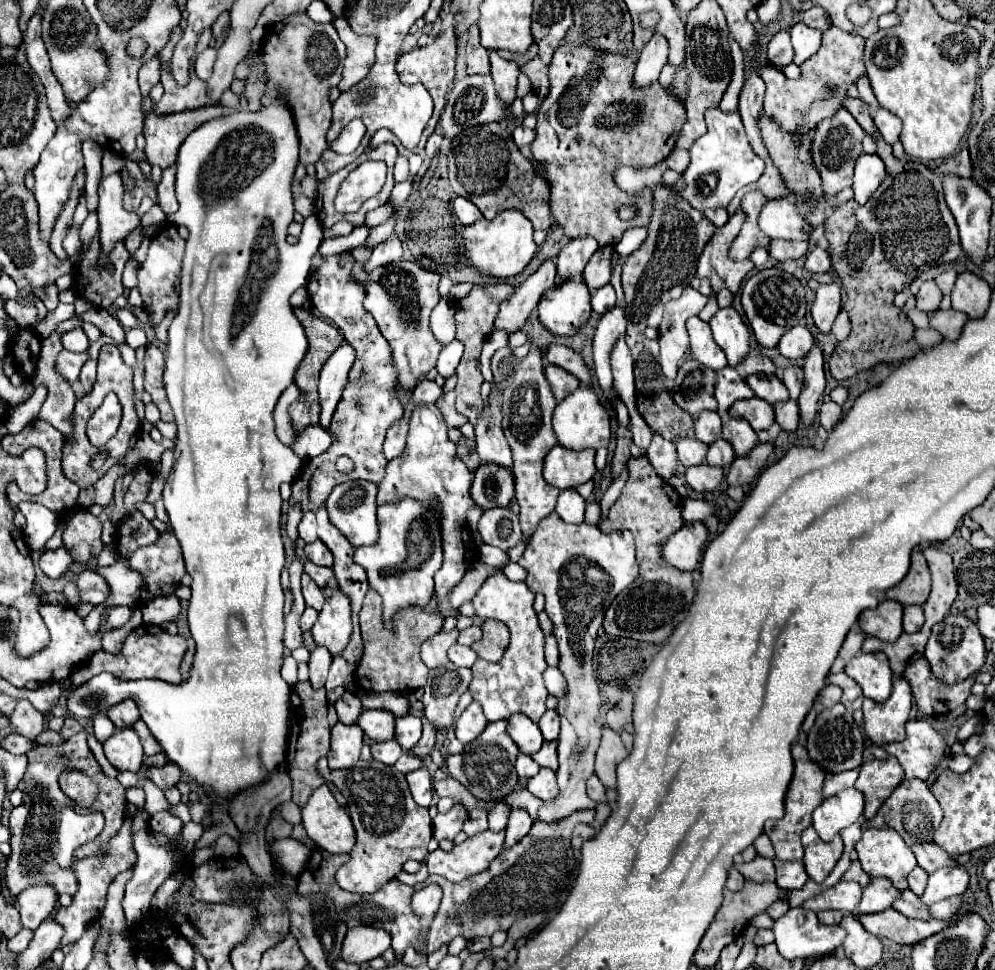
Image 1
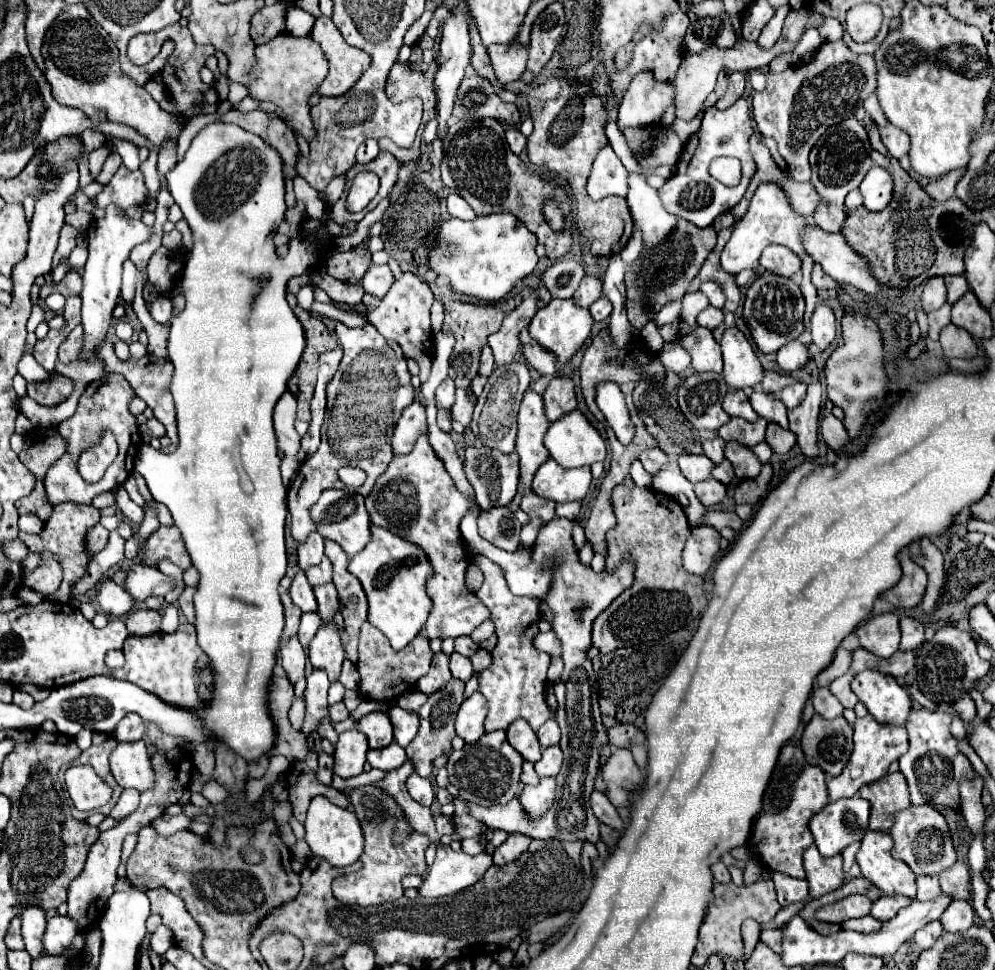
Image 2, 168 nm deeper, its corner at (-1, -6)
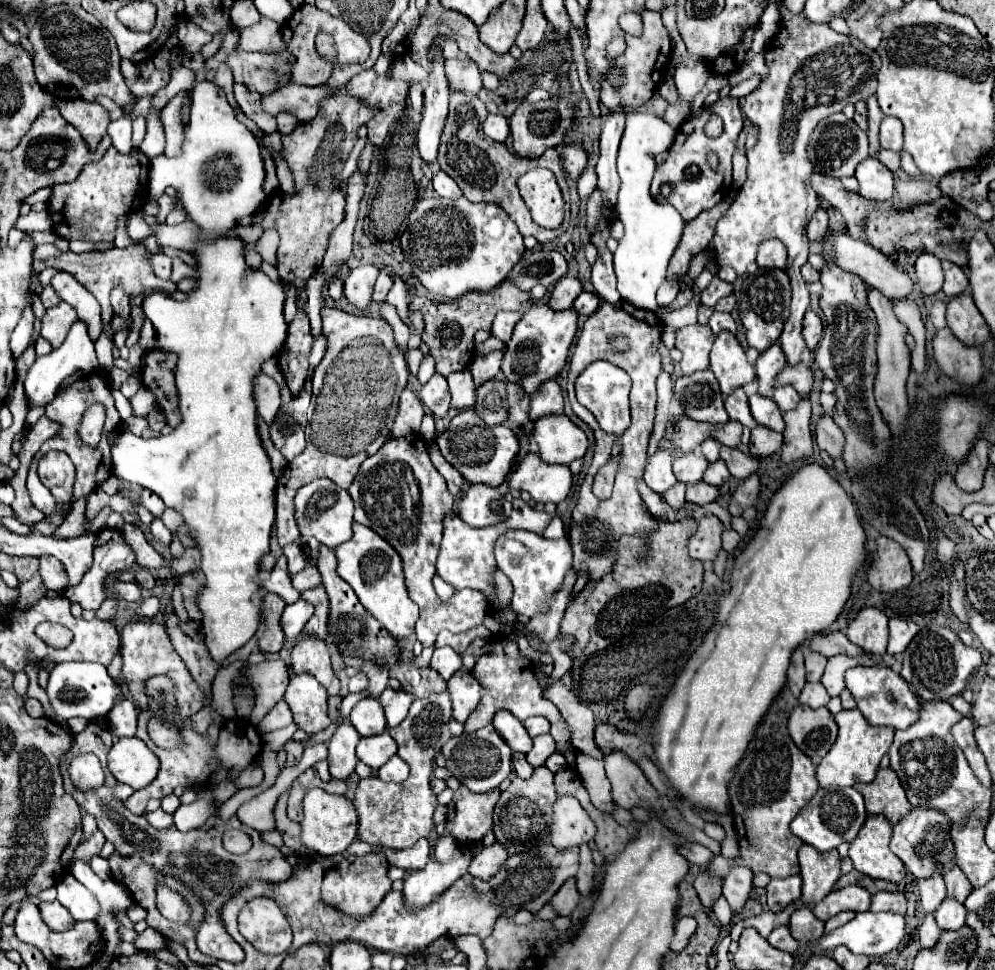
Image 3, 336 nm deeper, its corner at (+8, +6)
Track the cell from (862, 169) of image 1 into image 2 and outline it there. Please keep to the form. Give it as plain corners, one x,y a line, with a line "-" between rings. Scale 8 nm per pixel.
873,165
865,179
861,181
861,193
863,193
863,205
869,211
883,211
893,195
893,179
887,169

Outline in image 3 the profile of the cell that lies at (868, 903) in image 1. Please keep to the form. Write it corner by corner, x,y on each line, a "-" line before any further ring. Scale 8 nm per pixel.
878,891
872,895
870,911
894,911
894,913
906,913
906,897
902,891

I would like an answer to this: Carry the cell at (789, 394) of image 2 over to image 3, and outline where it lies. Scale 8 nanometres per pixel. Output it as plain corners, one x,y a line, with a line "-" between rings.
782,385
782,387
776,387
776,389
774,389
772,399
778,403
780,411
788,411
788,409
794,409
794,407
798,405
800,395
798,395
798,391
794,391
794,387

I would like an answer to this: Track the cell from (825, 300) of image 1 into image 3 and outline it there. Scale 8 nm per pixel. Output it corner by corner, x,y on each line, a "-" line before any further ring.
812,309
806,311
804,315
804,341
808,345
810,351
814,351
818,347
818,341
822,339
822,331
824,331
824,325
822,325
822,319
818,313
814,313

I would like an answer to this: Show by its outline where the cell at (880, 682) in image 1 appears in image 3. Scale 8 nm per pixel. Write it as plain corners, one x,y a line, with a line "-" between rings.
852,667
846,671
846,689
850,689
856,699
856,707
872,725
890,725
896,729
906,729
918,717
918,697
910,691
910,685
890,667

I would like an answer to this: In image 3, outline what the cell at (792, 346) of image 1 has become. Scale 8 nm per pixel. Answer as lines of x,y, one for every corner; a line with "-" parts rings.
776,341
772,343
764,353
760,353
756,361
756,375
760,379
760,395
772,395
772,383
774,375
786,365
786,355
782,351
782,345

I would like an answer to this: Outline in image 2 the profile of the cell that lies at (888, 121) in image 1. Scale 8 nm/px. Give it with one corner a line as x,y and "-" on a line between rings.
891,123
881,129
881,141
887,147
889,155
895,159
901,159
909,153
909,135

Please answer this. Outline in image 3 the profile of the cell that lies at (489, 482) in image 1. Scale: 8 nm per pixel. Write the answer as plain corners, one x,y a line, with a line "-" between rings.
462,411
458,413
448,429
436,437
436,443
444,455
444,459
460,471
460,475
470,483
470,485
490,485
498,487
510,473
516,455
518,455
518,439
514,431
510,431
508,425
498,425
490,427
474,415
474,411

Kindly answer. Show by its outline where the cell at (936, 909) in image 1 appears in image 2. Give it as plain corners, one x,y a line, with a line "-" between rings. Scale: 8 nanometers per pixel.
951,901
945,913
941,915
941,923
949,933
967,931
969,927
975,925
975,911
965,901

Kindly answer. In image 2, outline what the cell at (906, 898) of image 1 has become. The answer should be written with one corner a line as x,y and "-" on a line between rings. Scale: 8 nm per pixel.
933,921
933,923
929,923
927,927
919,929
913,939
915,939
915,943
917,943
921,949
931,949
931,947
935,945
935,941
939,939
941,933
943,933
941,921

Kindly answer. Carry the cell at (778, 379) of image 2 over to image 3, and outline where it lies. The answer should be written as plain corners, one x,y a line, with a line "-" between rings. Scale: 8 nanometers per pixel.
806,363
786,365
778,373
774,383
776,383
776,387
778,385
792,385
800,395
810,395
810,391
812,391
812,371

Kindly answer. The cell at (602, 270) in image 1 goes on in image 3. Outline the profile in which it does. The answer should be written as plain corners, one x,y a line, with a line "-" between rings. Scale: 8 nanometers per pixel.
566,275
566,277
562,277
562,279
556,283
548,305
554,307
556,311
570,309
572,303
574,303
574,299
576,299
580,293
582,293
582,281
580,281
578,277

